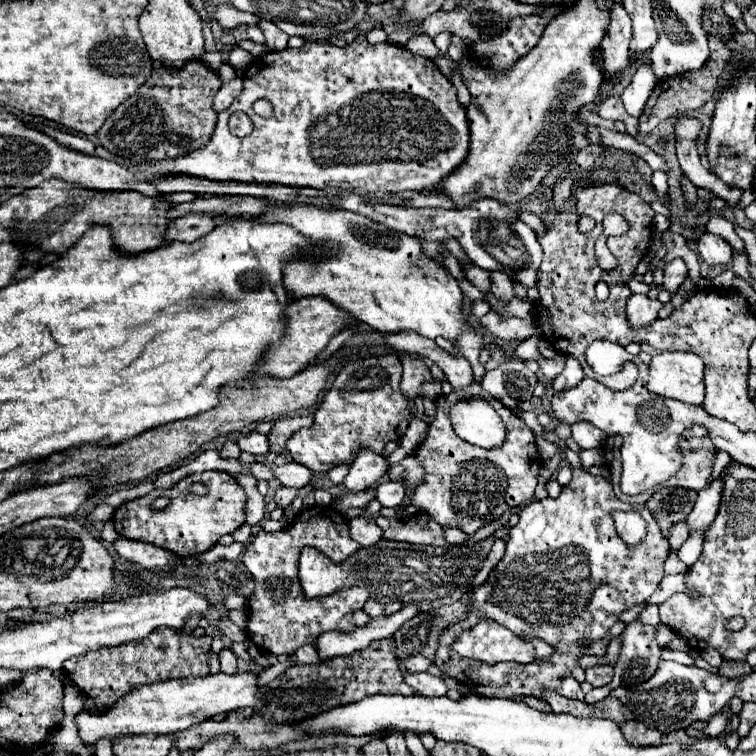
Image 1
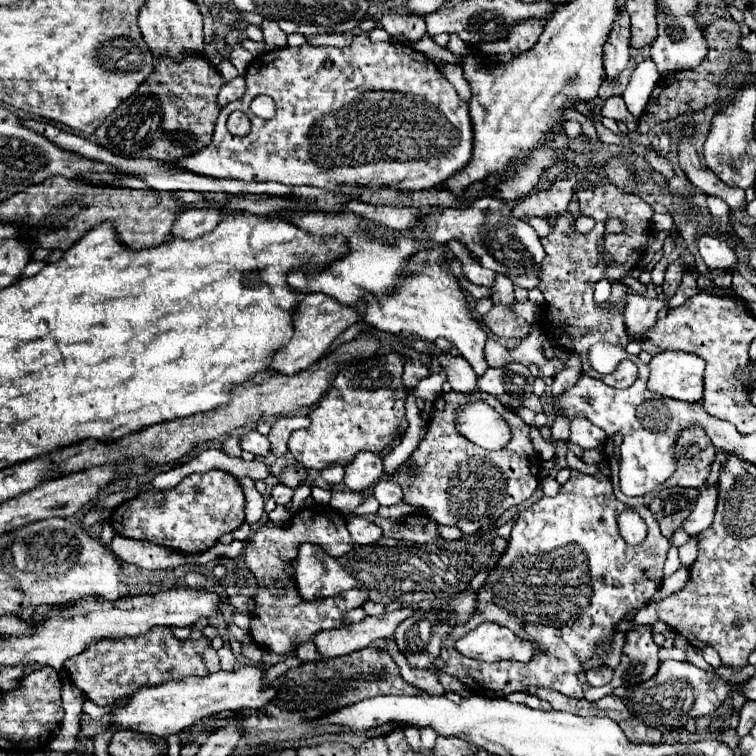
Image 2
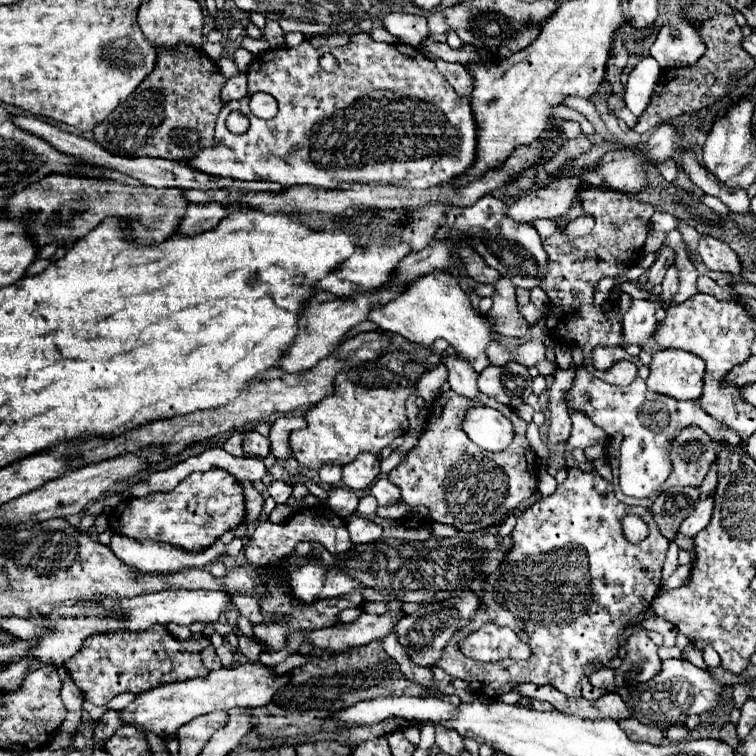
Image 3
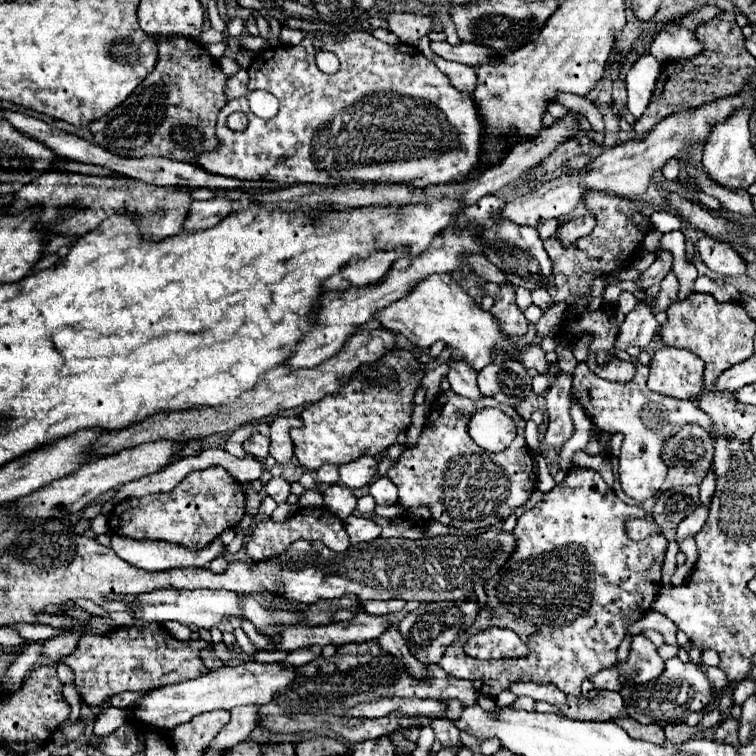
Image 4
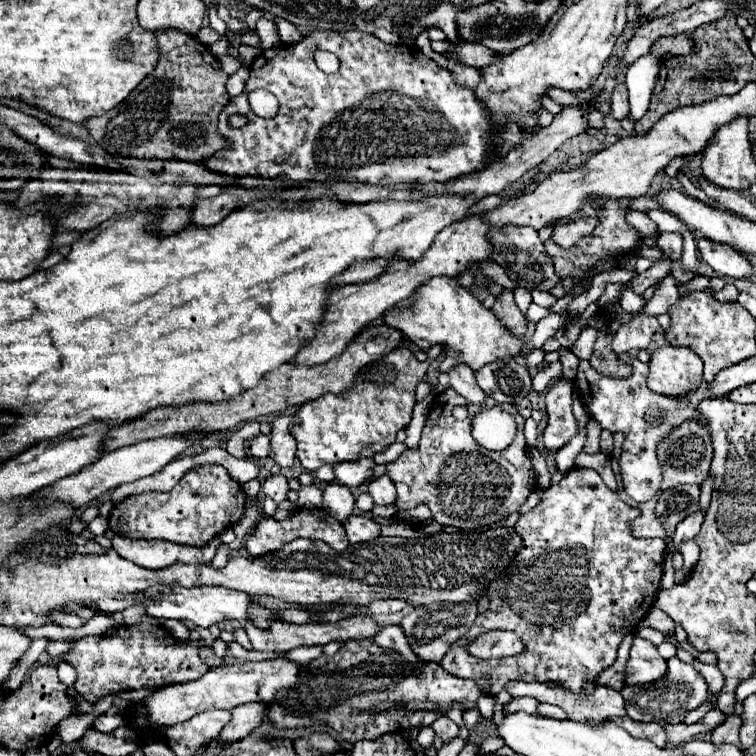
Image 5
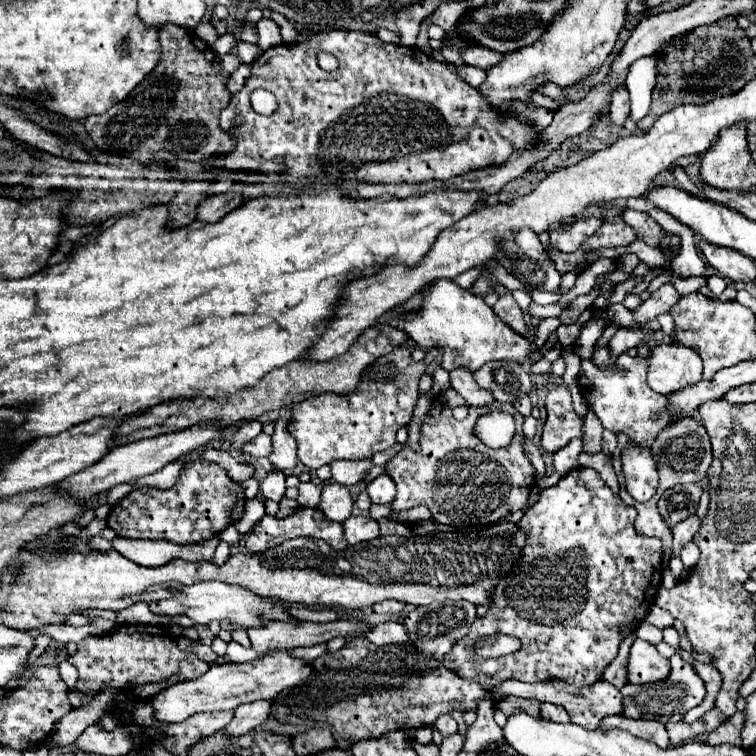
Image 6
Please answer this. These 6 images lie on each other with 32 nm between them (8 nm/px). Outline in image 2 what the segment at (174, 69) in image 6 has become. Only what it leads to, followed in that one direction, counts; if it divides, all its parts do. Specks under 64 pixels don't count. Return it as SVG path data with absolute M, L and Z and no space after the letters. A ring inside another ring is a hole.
M188 52L182 60L174 60L168 56L158 58L156 68L148 76L148 80L144 80L144 84L140 84L140 88L112 112L100 128L96 128L96 142L112 154L126 158L154 158L174 162L184 156L192 156L194 152L206 148L212 142L214 124L220 112L220 108L216 108L216 96L222 84L224 78L202 54Z

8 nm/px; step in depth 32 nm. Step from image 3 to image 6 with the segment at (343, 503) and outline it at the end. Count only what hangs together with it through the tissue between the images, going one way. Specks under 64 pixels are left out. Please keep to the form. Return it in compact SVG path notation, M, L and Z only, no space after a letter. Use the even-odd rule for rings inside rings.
M336 482L326 484L322 488L320 504L318 508L334 522L344 522L352 514L352 498L346 486L340 486Z

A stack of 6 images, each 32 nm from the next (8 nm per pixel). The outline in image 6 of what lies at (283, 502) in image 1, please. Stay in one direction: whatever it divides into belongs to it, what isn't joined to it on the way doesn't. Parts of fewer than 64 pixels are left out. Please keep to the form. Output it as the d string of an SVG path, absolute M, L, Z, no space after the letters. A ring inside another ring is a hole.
M270 470L264 480L260 482L260 494L268 500L274 500L274 502L280 502L280 498L284 496L286 492L286 484L284 484L284 472L280 470Z

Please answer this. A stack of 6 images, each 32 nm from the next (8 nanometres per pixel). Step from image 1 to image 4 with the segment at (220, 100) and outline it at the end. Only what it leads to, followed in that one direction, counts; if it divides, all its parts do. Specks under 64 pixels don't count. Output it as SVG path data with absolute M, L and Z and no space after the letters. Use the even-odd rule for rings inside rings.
M240 68L234 76L228 78L226 82L226 96L228 100L232 98L240 98L240 96L246 96L246 84L248 84L248 72L244 68Z

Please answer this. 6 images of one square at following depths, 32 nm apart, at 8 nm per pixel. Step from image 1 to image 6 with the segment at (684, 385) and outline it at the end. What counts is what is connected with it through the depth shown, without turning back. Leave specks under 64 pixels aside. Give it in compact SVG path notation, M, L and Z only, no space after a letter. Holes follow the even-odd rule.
M660 344L648 358L648 386L654 392L670 394L702 378L700 354L680 344Z

